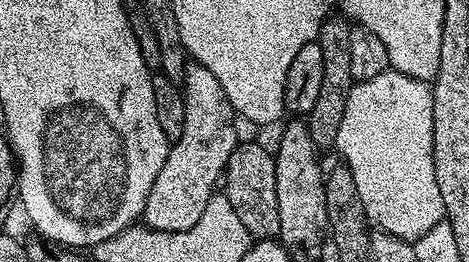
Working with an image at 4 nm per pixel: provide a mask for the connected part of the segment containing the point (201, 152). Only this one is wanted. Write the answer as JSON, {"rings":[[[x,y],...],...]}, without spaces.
{"rings":[[[211,70],[207,75],[195,75],[195,83],[203,83],[203,87],[191,91],[190,83],[182,84],[185,124],[181,137],[168,148],[165,165],[147,195],[141,217],[151,230],[181,232],[192,228],[204,215],[214,190],[212,187],[237,149],[239,137],[230,127],[235,114],[216,75]]]}

